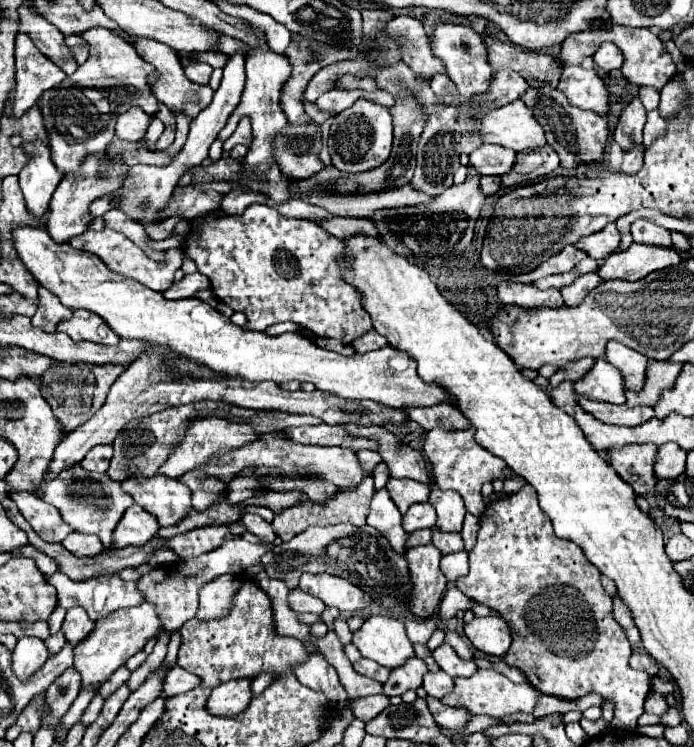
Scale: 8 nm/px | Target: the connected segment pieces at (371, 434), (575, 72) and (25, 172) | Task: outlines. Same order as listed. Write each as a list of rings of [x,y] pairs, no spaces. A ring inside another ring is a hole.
[[[344,426],[352,436],[362,436],[362,438],[374,438],[378,440],[378,454],[384,458],[384,462],[390,468],[390,476],[394,478],[410,478],[422,484],[432,484],[432,478],[426,468],[426,460],[422,458],[420,452],[402,446],[400,440],[390,434],[386,428],[370,426],[370,428],[360,428],[360,426]]]
[[[564,66],[558,90],[566,94],[568,102],[582,110],[598,112],[600,116],[608,114],[608,90],[596,70],[586,70],[582,66]]]
[[[28,142],[24,144],[24,152],[30,154],[30,160],[18,174],[20,188],[24,192],[30,214],[44,216],[44,212],[48,210],[48,200],[52,198],[52,192],[56,190],[64,174],[52,164],[50,148],[46,142]]]

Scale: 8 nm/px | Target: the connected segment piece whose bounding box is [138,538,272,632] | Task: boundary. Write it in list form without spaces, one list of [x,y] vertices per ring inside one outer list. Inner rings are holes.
[[[230,538],[220,548],[212,550],[212,552],[206,552],[206,554],[200,554],[196,558],[190,558],[182,566],[154,568],[152,572],[144,574],[138,580],[138,590],[142,592],[144,600],[150,602],[156,608],[162,626],[170,632],[176,632],[176,630],[180,630],[180,626],[184,622],[188,622],[196,616],[198,590],[204,584],[208,584],[216,576],[222,576],[222,574],[228,574],[228,572],[236,574],[240,578],[252,580],[262,570],[260,558],[262,558],[264,552],[268,552],[268,548],[272,548],[272,544],[250,544],[244,538]]]

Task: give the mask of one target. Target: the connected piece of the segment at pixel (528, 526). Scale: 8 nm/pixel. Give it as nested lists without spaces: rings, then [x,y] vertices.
[[[526,484],[512,496],[498,498],[486,506],[480,518],[480,532],[474,550],[470,552],[468,576],[456,580],[456,586],[474,602],[498,612],[510,632],[512,644],[504,654],[504,664],[518,668],[528,682],[542,694],[576,700],[588,692],[598,692],[604,700],[616,704],[614,718],[610,722],[616,730],[634,730],[638,718],[644,712],[644,698],[648,696],[650,676],[640,670],[632,670],[628,660],[632,654],[624,628],[612,618],[612,598],[600,584],[600,570],[588,562],[582,548],[572,540],[558,538],[552,532],[552,522],[538,506],[536,490]]]

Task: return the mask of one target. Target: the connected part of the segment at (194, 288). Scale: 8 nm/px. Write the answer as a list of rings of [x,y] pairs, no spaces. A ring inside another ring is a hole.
[[[194,272],[193,274],[184,276],[180,282],[172,284],[172,288],[168,288],[164,292],[164,296],[166,298],[186,298],[186,296],[192,296],[194,292],[206,290],[206,288],[210,288],[208,278],[204,278],[200,272]]]

